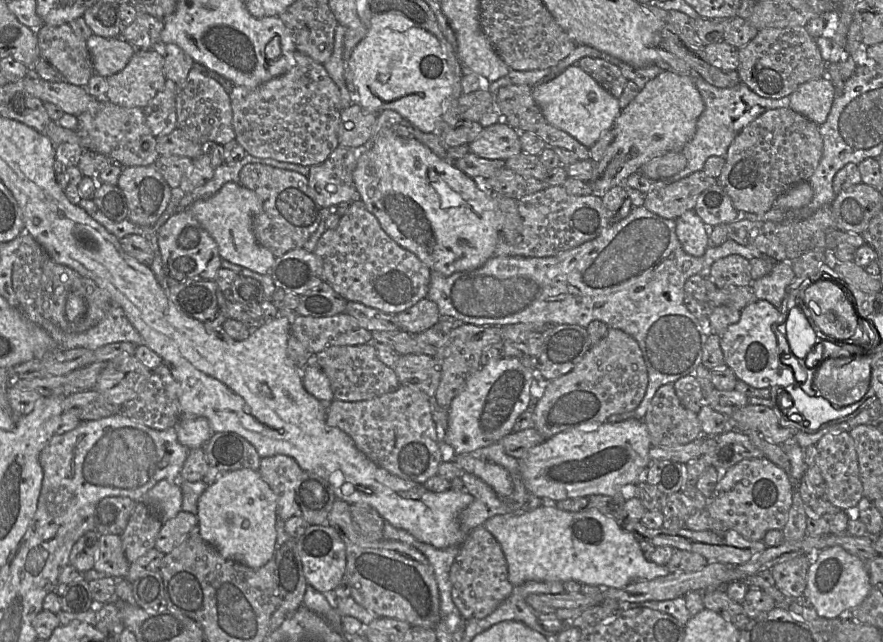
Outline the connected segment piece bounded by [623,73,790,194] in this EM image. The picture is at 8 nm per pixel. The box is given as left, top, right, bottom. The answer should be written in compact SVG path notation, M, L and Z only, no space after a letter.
M694 73L693 80L704 101L705 109L697 121L693 137L682 150L687 159L685 169L672 177L660 180L653 180L645 177L640 172L636 172L625 180L624 187L634 188L646 194L651 190L663 188L683 179L694 172L701 171L704 169L705 161L710 156L725 158L728 148L736 136L761 114L772 109L790 107L790 97L765 98L753 92L742 82L731 88L718 88L707 83L700 75Z

